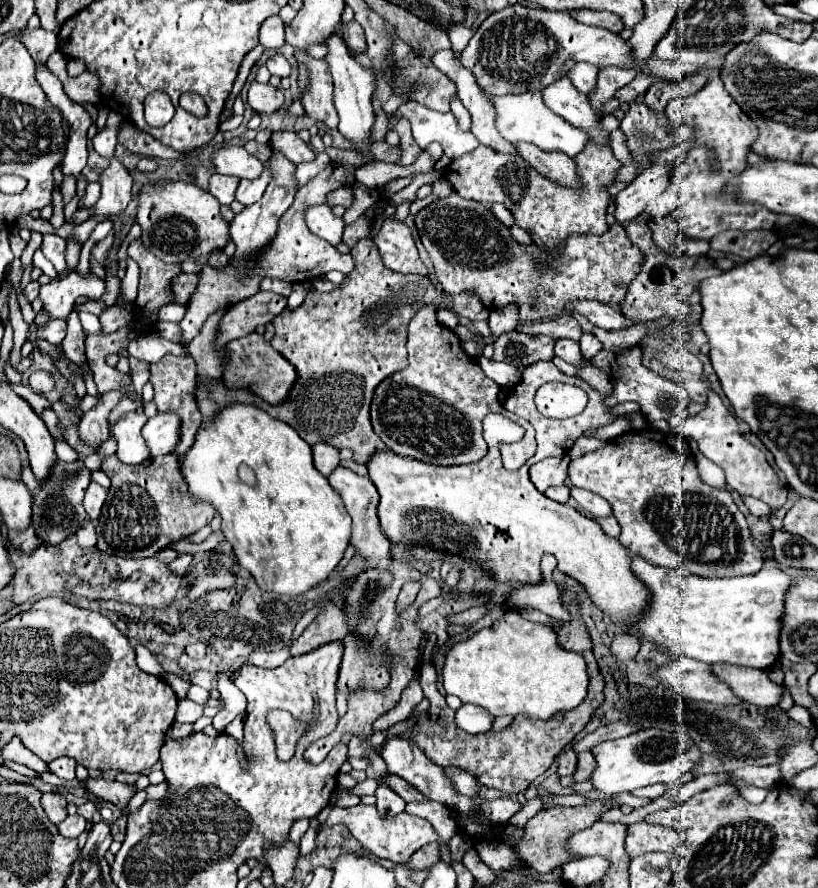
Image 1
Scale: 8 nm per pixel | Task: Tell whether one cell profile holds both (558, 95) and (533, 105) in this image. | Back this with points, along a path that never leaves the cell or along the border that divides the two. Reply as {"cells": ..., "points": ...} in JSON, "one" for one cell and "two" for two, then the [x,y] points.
{"cells":"two","points":[[542,92],[545,105],[553,113],[560,115],[565,121],[569,121],[571,125],[584,129],[590,135],[590,140]]}

